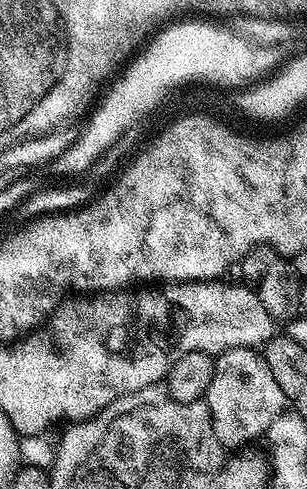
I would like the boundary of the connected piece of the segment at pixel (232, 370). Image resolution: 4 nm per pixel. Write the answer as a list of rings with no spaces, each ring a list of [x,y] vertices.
[[[231,348],[215,356],[213,382],[209,382],[205,403],[211,415],[213,430],[224,449],[251,444],[258,436],[259,439],[266,437],[273,418],[285,411],[286,404],[283,403],[288,403],[288,400],[256,349]]]

